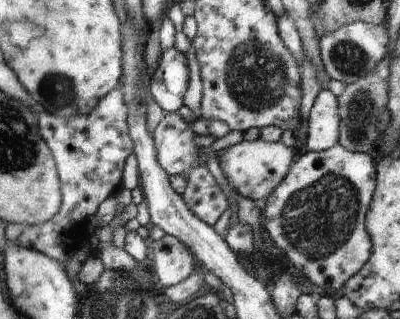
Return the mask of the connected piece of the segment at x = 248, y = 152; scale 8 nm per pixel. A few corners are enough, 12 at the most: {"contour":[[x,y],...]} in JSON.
{"contour":[[241,141],[219,166],[238,194],[273,194],[293,166],[283,142]]}

